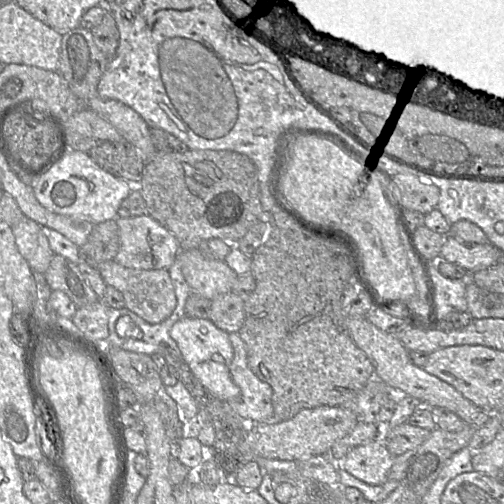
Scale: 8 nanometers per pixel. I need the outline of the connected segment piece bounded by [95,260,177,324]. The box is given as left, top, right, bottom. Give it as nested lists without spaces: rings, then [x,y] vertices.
[[[114,260],[98,264],[96,267],[106,285],[117,289],[122,295],[127,309],[150,324],[158,324],[170,317],[176,307],[174,285],[166,269],[131,269]]]

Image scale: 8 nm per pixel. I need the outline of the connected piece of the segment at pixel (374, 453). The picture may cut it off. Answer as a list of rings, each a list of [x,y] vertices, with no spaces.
[[[379,437],[352,448],[339,466],[367,484],[383,485],[393,460],[394,457]]]

